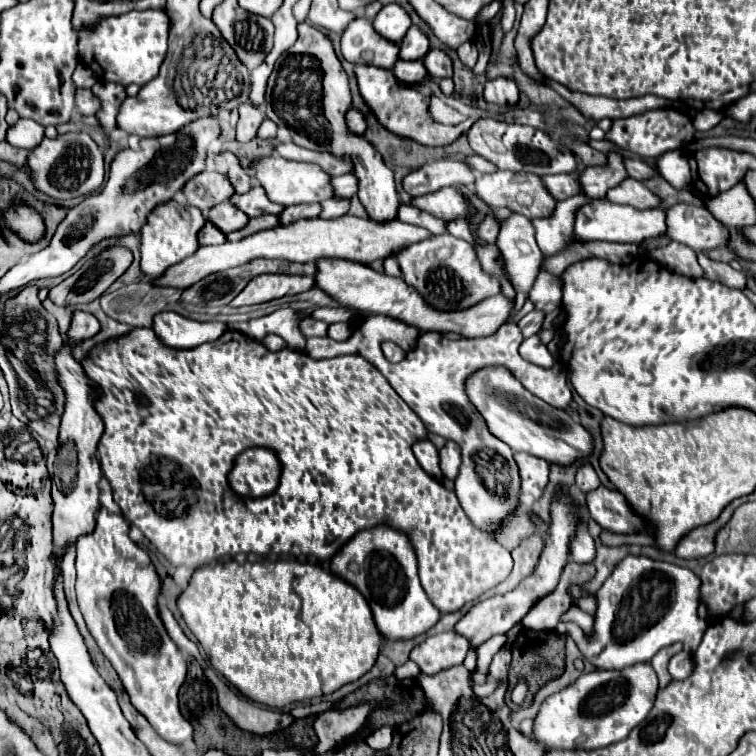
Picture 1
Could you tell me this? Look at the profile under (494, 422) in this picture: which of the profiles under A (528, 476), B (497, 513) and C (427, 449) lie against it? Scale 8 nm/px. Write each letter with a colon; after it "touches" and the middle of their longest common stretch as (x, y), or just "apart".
A: touches (534, 455)
B: touches (522, 385)
C: apart

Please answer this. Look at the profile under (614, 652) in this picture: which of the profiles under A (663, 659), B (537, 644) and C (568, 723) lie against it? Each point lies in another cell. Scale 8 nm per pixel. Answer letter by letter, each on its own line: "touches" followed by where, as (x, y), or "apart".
A: touches (668, 646)
B: touches (558, 633)
C: touches (623, 667)

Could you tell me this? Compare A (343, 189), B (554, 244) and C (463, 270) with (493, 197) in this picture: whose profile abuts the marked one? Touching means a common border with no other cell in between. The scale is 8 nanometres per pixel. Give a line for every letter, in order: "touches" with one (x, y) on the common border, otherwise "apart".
A: apart
B: touches (548, 216)
C: apart

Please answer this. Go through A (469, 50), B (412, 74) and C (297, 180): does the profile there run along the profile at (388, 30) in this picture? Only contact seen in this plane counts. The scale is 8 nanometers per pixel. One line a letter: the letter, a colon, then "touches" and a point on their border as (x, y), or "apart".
A: apart
B: apart
C: apart

